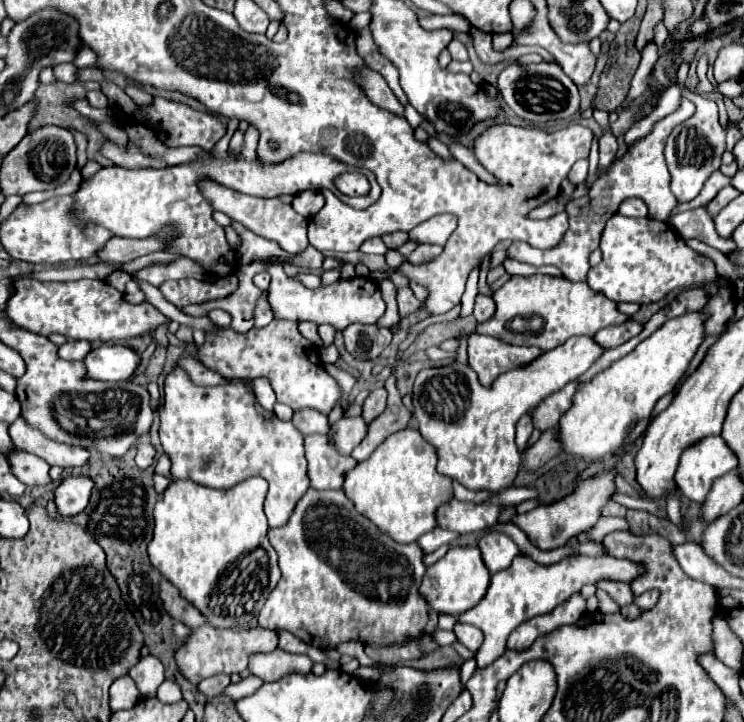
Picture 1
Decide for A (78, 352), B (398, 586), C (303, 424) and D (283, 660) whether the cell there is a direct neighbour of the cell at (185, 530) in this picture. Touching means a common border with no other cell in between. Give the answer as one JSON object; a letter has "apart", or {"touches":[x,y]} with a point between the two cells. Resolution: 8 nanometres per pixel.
{"A":"apart","B":{"touches":[279,569]},"C":"apart","D":"apart"}

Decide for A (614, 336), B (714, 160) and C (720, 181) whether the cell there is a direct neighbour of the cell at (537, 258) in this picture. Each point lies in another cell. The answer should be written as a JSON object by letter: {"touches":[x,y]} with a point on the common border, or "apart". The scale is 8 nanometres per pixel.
{"A":"apart","B":{"touches":[665,146]},"C":{"touches":[672,209]}}

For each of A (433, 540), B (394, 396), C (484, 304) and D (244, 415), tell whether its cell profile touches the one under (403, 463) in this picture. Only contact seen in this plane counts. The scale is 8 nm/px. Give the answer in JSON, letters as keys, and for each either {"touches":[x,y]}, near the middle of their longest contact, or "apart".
{"A":{"touches":[427,532]},"B":{"touches":[383,440]},"C":"apart","D":"apart"}

